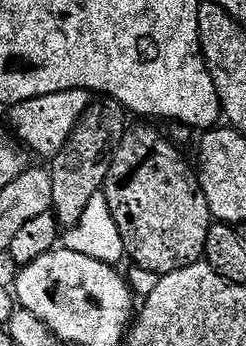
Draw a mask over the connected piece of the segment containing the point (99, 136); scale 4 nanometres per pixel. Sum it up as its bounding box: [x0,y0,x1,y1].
[49,96,129,227]

